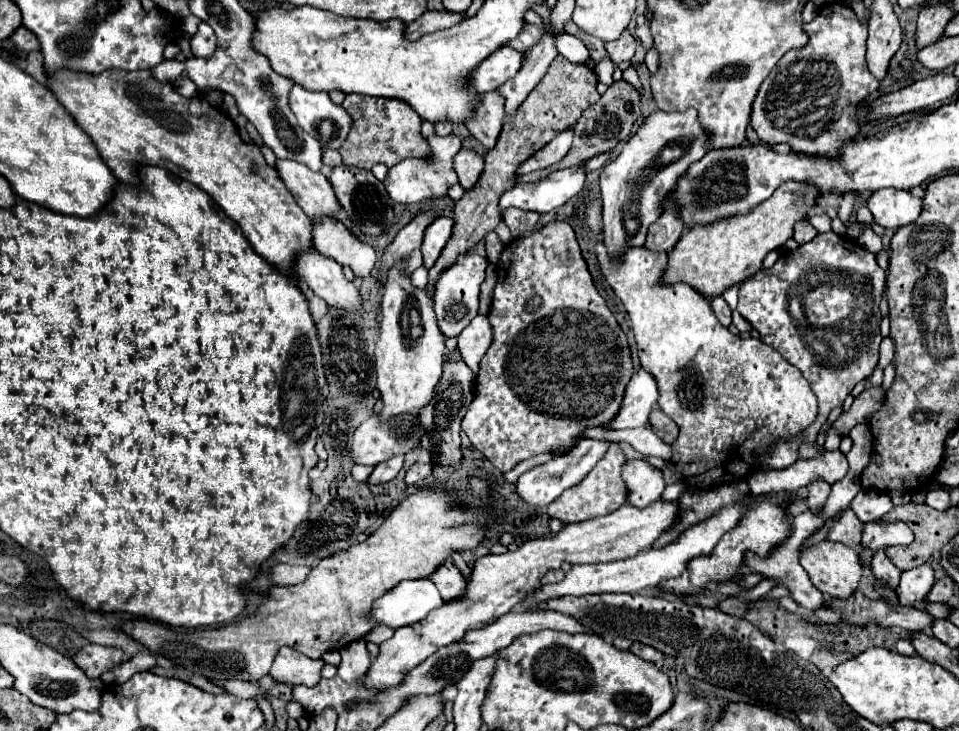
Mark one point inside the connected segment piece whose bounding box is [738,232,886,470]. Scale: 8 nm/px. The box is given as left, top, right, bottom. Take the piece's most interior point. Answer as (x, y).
(818, 305)

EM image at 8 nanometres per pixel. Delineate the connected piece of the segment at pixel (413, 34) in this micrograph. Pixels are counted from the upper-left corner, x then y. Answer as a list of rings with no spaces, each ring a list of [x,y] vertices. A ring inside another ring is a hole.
[[[430,10],[426,12],[424,16],[420,16],[420,20],[414,20],[412,24],[406,26],[404,30],[404,38],[414,42],[414,40],[420,40],[422,36],[426,34],[434,34],[434,32],[440,32],[440,30],[446,30],[446,28],[452,28],[454,24],[462,22],[462,14],[456,14],[456,12],[436,12],[436,10]]]

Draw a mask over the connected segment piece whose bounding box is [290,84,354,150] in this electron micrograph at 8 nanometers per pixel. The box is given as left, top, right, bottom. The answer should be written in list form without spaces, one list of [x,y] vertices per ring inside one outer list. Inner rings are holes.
[[[298,84],[290,92],[290,108],[298,124],[324,148],[340,150],[354,124],[352,116],[334,104],[326,92],[312,92]]]

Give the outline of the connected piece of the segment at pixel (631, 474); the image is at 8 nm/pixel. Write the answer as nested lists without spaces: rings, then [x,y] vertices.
[[[630,460],[624,466],[624,482],[628,486],[628,502],[644,508],[658,500],[666,488],[664,474],[646,460]]]

